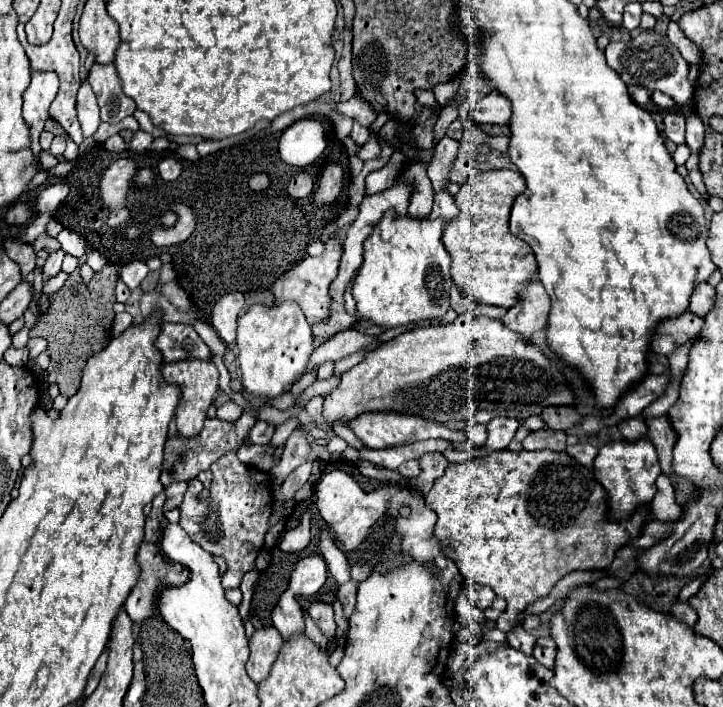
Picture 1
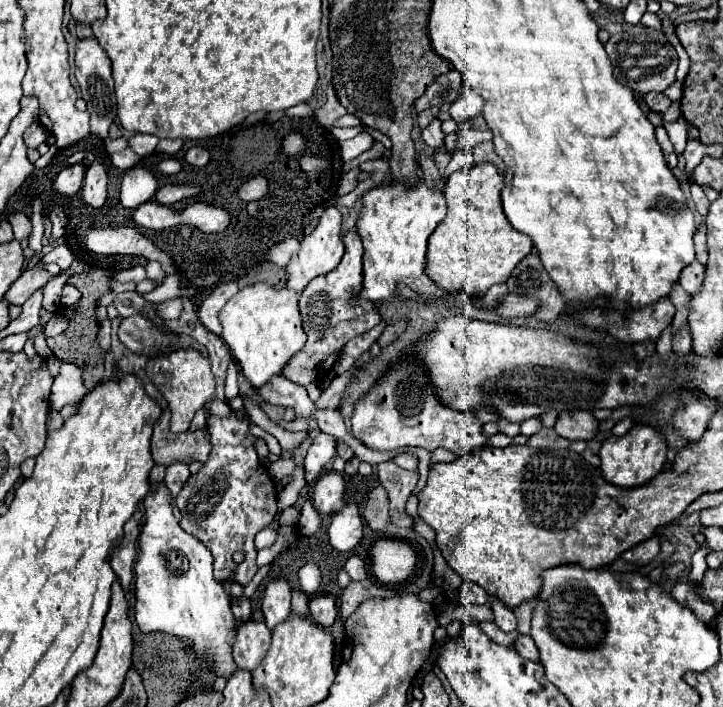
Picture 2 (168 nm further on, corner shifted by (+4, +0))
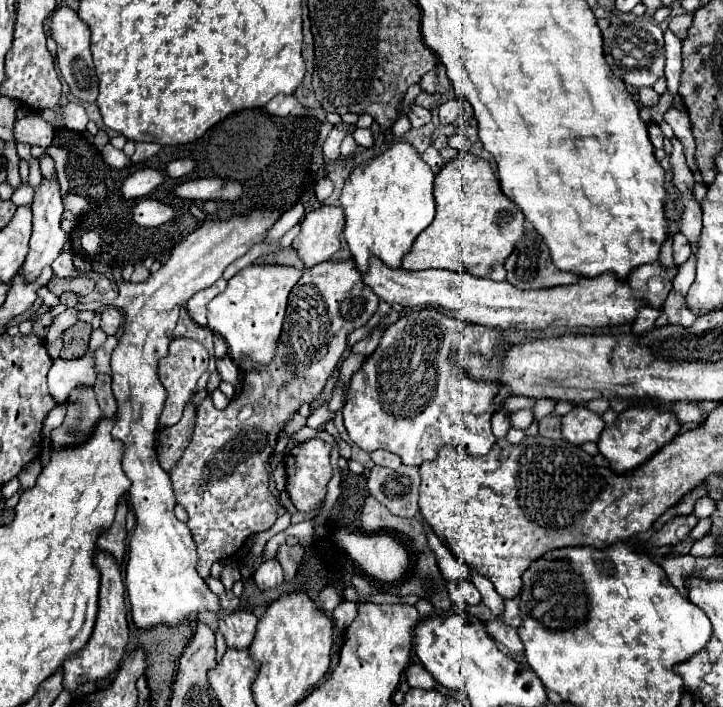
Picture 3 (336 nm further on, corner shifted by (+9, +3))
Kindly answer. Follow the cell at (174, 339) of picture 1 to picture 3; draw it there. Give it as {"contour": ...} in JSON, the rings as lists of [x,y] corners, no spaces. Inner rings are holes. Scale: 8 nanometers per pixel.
{"contour":[[[108,306],[108,308],[102,312],[102,324],[100,324],[100,328],[102,328],[108,336],[116,336],[118,330],[122,328],[122,324],[124,324],[124,316],[122,316],[122,312],[120,312],[118,308]]]}

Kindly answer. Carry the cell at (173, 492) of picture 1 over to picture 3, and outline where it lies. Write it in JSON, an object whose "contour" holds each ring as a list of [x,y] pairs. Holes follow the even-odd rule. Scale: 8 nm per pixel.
{"contour":[[[190,404],[186,406],[186,414],[182,420],[170,428],[160,430],[160,448],[158,448],[158,462],[166,472],[172,472],[172,468],[182,458],[184,448],[190,442],[190,434],[194,430],[196,422],[196,408]]]}

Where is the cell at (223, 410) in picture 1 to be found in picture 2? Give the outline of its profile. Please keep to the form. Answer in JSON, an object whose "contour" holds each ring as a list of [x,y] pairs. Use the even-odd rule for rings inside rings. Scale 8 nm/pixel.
{"contour":[[[231,359],[229,367],[227,367],[227,379],[225,379],[225,397],[227,397],[227,401],[237,397],[237,393],[239,393],[239,387],[237,387],[237,363],[235,363],[235,359]]]}

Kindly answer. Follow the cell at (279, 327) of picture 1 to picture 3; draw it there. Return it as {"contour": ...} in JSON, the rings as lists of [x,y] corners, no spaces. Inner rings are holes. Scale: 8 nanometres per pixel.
{"contour":[[[246,266],[232,276],[226,290],[208,304],[208,328],[226,340],[228,352],[238,366],[246,358],[258,364],[274,360],[286,316],[288,294],[300,276],[300,270],[288,266]]]}

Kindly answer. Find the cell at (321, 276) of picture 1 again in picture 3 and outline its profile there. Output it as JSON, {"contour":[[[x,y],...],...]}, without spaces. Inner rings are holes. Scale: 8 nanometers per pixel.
{"contour":[[[318,206],[302,220],[302,232],[294,238],[292,248],[306,268],[330,260],[340,250],[344,214],[340,206]]]}

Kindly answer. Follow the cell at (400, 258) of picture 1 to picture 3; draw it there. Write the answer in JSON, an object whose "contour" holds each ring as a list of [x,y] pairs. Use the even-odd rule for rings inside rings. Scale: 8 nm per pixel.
{"contour":[[[398,142],[390,150],[386,150],[384,154],[372,158],[368,164],[362,164],[360,168],[356,168],[346,178],[340,204],[342,204],[344,216],[346,216],[344,236],[346,236],[346,242],[350,246],[350,254],[354,258],[356,266],[358,266],[358,270],[362,274],[366,274],[372,256],[380,258],[388,268],[400,270],[402,268],[402,258],[410,252],[410,248],[412,248],[414,240],[418,238],[418,234],[422,230],[426,230],[432,224],[434,216],[436,216],[434,172],[418,156],[418,152],[416,152],[414,146],[410,146],[406,142]]]}

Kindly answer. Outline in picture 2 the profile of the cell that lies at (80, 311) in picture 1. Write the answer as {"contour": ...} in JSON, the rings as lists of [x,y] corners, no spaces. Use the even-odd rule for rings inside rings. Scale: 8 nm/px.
{"contour":[[[91,269],[89,273],[89,287],[87,287],[87,293],[85,297],[79,299],[79,303],[71,305],[71,307],[59,307],[57,313],[67,317],[69,319],[69,327],[55,335],[55,337],[47,337],[47,345],[51,347],[53,355],[59,357],[61,361],[69,361],[69,363],[75,363],[81,373],[83,373],[83,381],[85,381],[85,387],[87,389],[93,389],[105,375],[105,367],[103,367],[103,351],[97,347],[97,341],[95,341],[95,335],[99,331],[99,323],[95,319],[95,307],[97,307],[97,301],[101,295],[105,295],[109,291],[109,279],[107,275],[101,271],[101,269]]]}

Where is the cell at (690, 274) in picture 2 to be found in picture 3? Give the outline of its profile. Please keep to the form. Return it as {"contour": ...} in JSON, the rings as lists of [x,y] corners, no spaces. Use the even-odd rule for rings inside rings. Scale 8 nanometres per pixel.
{"contour":[[[676,234],[674,236],[674,246],[672,248],[674,248],[674,264],[676,266],[684,264],[690,258],[690,244],[686,242],[684,234]]]}

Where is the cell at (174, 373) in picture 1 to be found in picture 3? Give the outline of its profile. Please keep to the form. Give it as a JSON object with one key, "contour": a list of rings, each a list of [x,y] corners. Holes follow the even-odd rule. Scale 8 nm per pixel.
{"contour":[[[174,338],[170,342],[168,356],[164,356],[158,364],[158,376],[160,376],[162,386],[166,388],[166,402],[164,402],[164,410],[162,410],[162,416],[160,416],[162,428],[174,426],[176,422],[180,422],[186,404],[194,396],[196,382],[206,372],[206,368],[208,368],[208,350],[200,342],[190,340],[190,338]]]}

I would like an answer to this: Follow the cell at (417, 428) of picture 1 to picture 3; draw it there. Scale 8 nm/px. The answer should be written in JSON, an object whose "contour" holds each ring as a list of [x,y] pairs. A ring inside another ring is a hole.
{"contour":[[[414,310],[406,316],[400,316],[396,324],[388,326],[374,354],[366,358],[362,368],[350,380],[346,402],[342,408],[344,426],[348,430],[350,440],[366,452],[374,452],[378,448],[390,450],[398,454],[404,464],[410,466],[420,466],[426,460],[434,460],[440,448],[448,444],[456,446],[458,450],[466,450],[468,454],[488,454],[496,442],[490,430],[490,418],[496,412],[492,400],[498,394],[498,386],[470,380],[466,372],[460,366],[450,364],[448,358],[454,350],[464,350],[466,354],[480,352],[490,356],[492,350],[500,346],[504,346],[504,340],[498,338],[496,330],[468,326],[464,328],[462,336],[460,320],[438,314],[436,310]]]}

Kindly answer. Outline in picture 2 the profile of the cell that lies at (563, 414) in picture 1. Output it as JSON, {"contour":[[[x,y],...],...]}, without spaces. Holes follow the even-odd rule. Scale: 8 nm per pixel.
{"contour":[[[571,411],[561,413],[561,417],[555,423],[557,435],[569,439],[569,441],[589,441],[597,435],[599,421],[591,411]]]}

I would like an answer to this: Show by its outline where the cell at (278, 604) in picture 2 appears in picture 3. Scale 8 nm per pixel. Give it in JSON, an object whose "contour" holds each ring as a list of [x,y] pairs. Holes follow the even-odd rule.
{"contour":[[[268,560],[262,562],[260,568],[254,574],[254,582],[260,590],[274,590],[278,588],[284,580],[282,580],[282,568],[276,560]]]}

